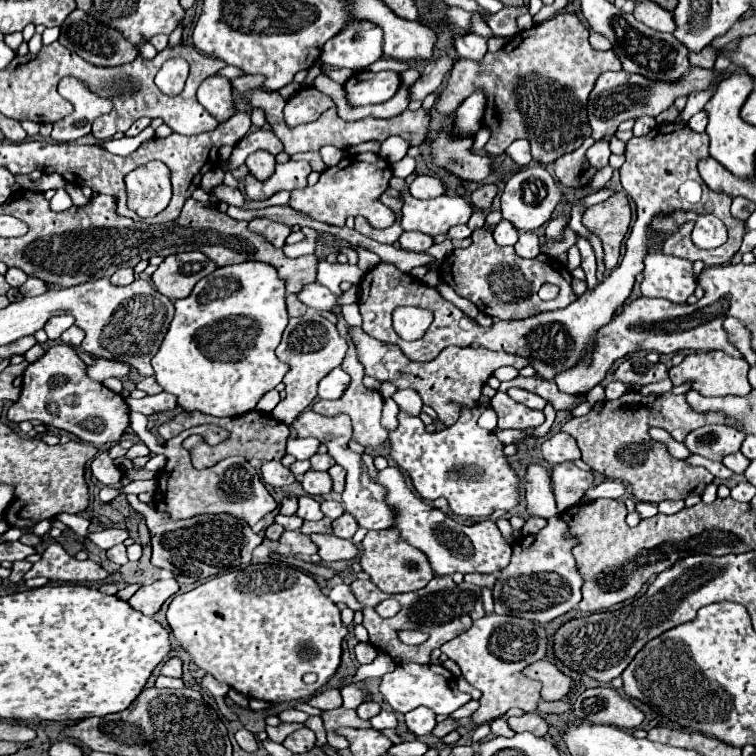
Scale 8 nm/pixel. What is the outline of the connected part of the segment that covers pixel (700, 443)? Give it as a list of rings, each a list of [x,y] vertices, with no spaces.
[[[704,425],[686,435],[684,445],[690,453],[698,453],[712,461],[722,461],[722,457],[740,451],[744,433],[730,425]]]

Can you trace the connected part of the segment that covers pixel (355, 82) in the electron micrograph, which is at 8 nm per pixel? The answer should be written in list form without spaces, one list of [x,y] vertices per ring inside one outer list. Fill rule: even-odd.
[[[380,71],[374,73],[374,79],[366,79],[366,73],[354,73],[346,85],[346,99],[350,107],[362,107],[362,105],[376,105],[384,103],[400,87],[400,75],[394,71]]]

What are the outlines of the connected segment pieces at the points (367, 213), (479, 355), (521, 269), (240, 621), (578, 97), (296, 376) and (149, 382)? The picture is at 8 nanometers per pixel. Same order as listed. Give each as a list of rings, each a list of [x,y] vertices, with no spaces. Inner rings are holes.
[[[362,153],[362,155],[348,155],[344,157],[336,167],[326,169],[318,183],[312,187],[304,187],[304,189],[296,189],[292,191],[290,197],[290,207],[310,215],[316,221],[328,223],[328,225],[336,225],[336,227],[344,227],[346,217],[366,217],[372,227],[384,229],[388,225],[392,225],[396,221],[394,211],[390,211],[382,201],[380,195],[386,191],[388,181],[392,177],[390,171],[390,163],[384,161],[382,157],[374,155],[374,153]]]
[[[348,327],[350,329],[350,339],[354,341],[356,353],[360,363],[364,365],[364,373],[378,379],[380,383],[388,381],[396,385],[396,389],[414,389],[424,405],[430,405],[436,413],[438,419],[444,425],[454,425],[460,417],[462,407],[474,407],[478,405],[480,399],[480,389],[488,381],[488,377],[504,365],[512,365],[516,369],[522,369],[528,365],[528,359],[510,355],[510,353],[496,353],[484,347],[472,349],[472,347],[446,347],[440,351],[440,355],[432,361],[410,361],[398,345],[382,343],[378,339],[372,339],[368,333],[364,333],[360,327]]]
[[[482,227],[482,229],[476,229],[472,233],[472,245],[468,249],[454,249],[446,261],[442,261],[440,265],[440,275],[442,279],[464,299],[470,299],[482,313],[490,315],[490,317],[498,317],[498,319],[526,319],[530,315],[536,315],[536,313],[542,313],[542,311],[552,311],[552,309],[562,309],[566,305],[570,305],[572,301],[578,299],[578,295],[572,291],[570,287],[570,273],[568,269],[564,267],[564,263],[560,263],[558,259],[552,259],[548,255],[538,255],[534,259],[520,259],[512,247],[500,247],[494,243],[492,239],[492,231]],[[542,283],[554,283],[560,287],[560,293],[556,299],[552,301],[540,301],[538,297],[538,289]]]
[[[280,563],[248,565],[246,569],[216,577],[188,593],[174,595],[166,619],[172,637],[202,671],[246,697],[268,703],[314,697],[336,675],[342,661],[342,641],[348,635],[338,607],[320,591],[318,583],[310,575]],[[306,673],[314,673],[318,677],[316,683],[306,685],[302,681]]]
[[[558,13],[528,31],[520,31],[500,51],[486,53],[482,63],[458,59],[436,109],[452,115],[474,89],[484,89],[486,111],[482,123],[492,131],[484,151],[488,155],[500,155],[512,141],[528,139],[532,157],[540,163],[552,163],[578,149],[590,137],[590,125],[586,121],[588,93],[600,73],[618,69],[622,69],[622,63],[612,51],[594,51],[590,47],[588,29],[574,13]]]
[[[308,313],[304,317],[298,319],[290,319],[284,335],[282,335],[282,343],[276,349],[276,357],[282,363],[288,363],[290,369],[286,371],[282,383],[286,385],[286,397],[274,407],[272,417],[290,425],[304,409],[308,409],[316,397],[316,389],[322,377],[326,377],[334,367],[338,367],[344,359],[348,351],[348,343],[346,339],[340,337],[338,329],[334,323],[330,323],[328,319],[320,317],[318,313]]]
[[[146,377],[146,379],[142,379],[142,381],[136,385],[136,389],[144,391],[146,395],[156,395],[156,393],[160,393],[160,391],[162,391],[162,387],[156,383],[156,379],[154,379],[154,377]]]

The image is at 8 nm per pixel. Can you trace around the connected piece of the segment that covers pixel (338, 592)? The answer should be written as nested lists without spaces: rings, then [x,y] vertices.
[[[342,583],[342,585],[336,585],[332,591],[330,591],[330,595],[328,595],[334,603],[346,603],[350,609],[354,609],[354,611],[358,611],[358,609],[362,609],[360,607],[360,603],[354,599],[354,595],[352,595],[352,591],[350,591],[350,587],[348,587],[348,583]]]

